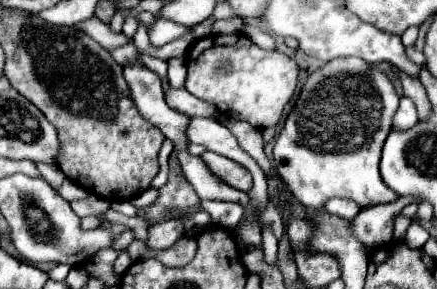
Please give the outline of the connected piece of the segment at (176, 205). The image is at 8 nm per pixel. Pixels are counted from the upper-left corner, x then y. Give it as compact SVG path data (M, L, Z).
M169 164L169 182L159 188L159 198L155 204L147 208L147 218L151 224L157 224L163 220L163 216L175 212L175 210L185 210L189 206L200 204L200 199L196 192L189 186L189 182L183 178L179 168Z

